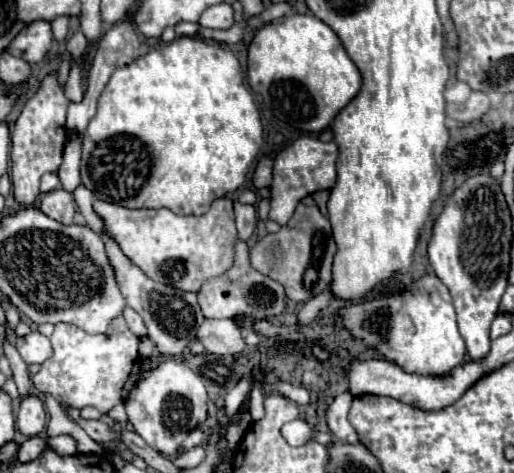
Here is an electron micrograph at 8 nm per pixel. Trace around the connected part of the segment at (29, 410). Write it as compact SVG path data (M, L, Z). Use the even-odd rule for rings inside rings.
M27 397L21 401L21 409L17 413L17 429L25 437L37 437L47 427L47 413L43 401L37 397Z

